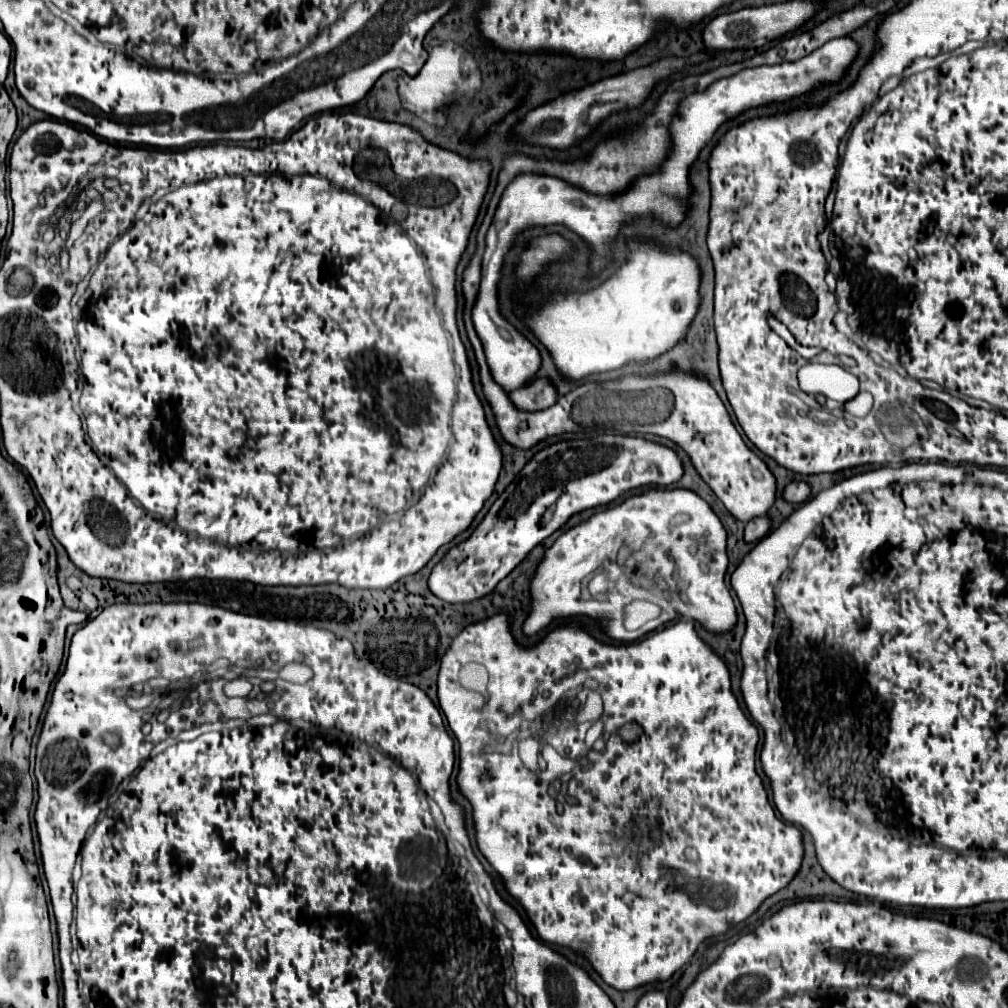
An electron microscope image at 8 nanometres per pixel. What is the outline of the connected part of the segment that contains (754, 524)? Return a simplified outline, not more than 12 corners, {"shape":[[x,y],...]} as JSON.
{"shape":[[770,516],[752,518],[744,540],[756,542],[770,532]]}

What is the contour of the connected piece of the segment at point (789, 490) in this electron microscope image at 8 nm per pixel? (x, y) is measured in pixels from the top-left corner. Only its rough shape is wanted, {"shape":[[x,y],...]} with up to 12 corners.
{"shape":[[804,480],[790,482],[784,488],[788,502],[808,500],[810,486]]}

